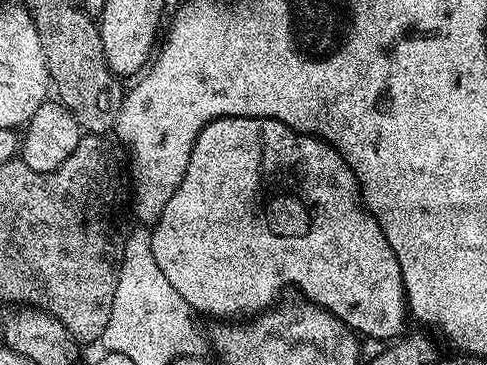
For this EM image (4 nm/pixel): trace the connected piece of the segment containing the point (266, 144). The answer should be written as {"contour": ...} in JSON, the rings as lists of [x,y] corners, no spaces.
{"contour":[[[214,119],[203,129],[196,145],[192,149],[192,157],[188,161],[188,169],[168,205],[164,205],[164,213],[157,216],[155,227],[152,227],[150,244],[156,257],[156,265],[160,265],[160,273],[168,277],[172,289],[184,297],[191,312],[202,315],[215,315],[218,319],[226,319],[229,315],[257,316],[267,309],[273,308],[278,294],[285,287],[299,287],[307,295],[315,308],[335,315],[346,327],[359,336],[394,341],[403,334],[402,326],[408,323],[406,306],[406,290],[402,284],[400,261],[396,261],[396,253],[392,253],[392,245],[388,245],[388,237],[384,237],[384,229],[376,221],[376,217],[362,201],[362,192],[358,190],[358,182],[350,172],[349,165],[342,160],[342,155],[329,143],[313,135],[304,135],[293,131],[275,119]]]}

